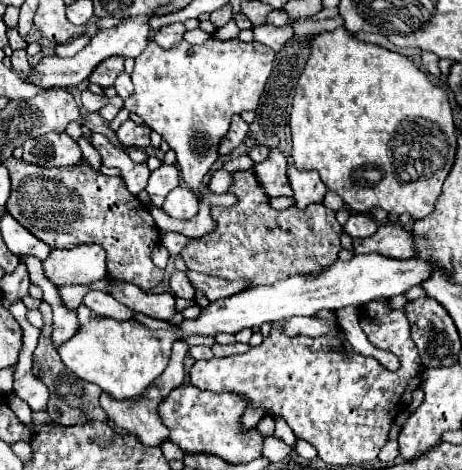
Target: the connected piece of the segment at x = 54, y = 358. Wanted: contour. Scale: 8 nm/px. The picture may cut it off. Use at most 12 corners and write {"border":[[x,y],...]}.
{"border":[[43,325],[33,375],[51,391],[47,413],[61,425],[107,421],[101,389],[69,377]]}

